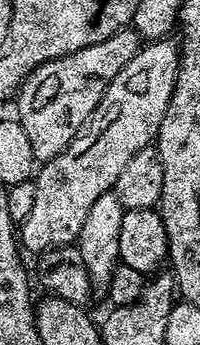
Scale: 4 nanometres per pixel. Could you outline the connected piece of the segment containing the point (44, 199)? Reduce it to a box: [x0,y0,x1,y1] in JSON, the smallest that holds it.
[18,37,180,254]

